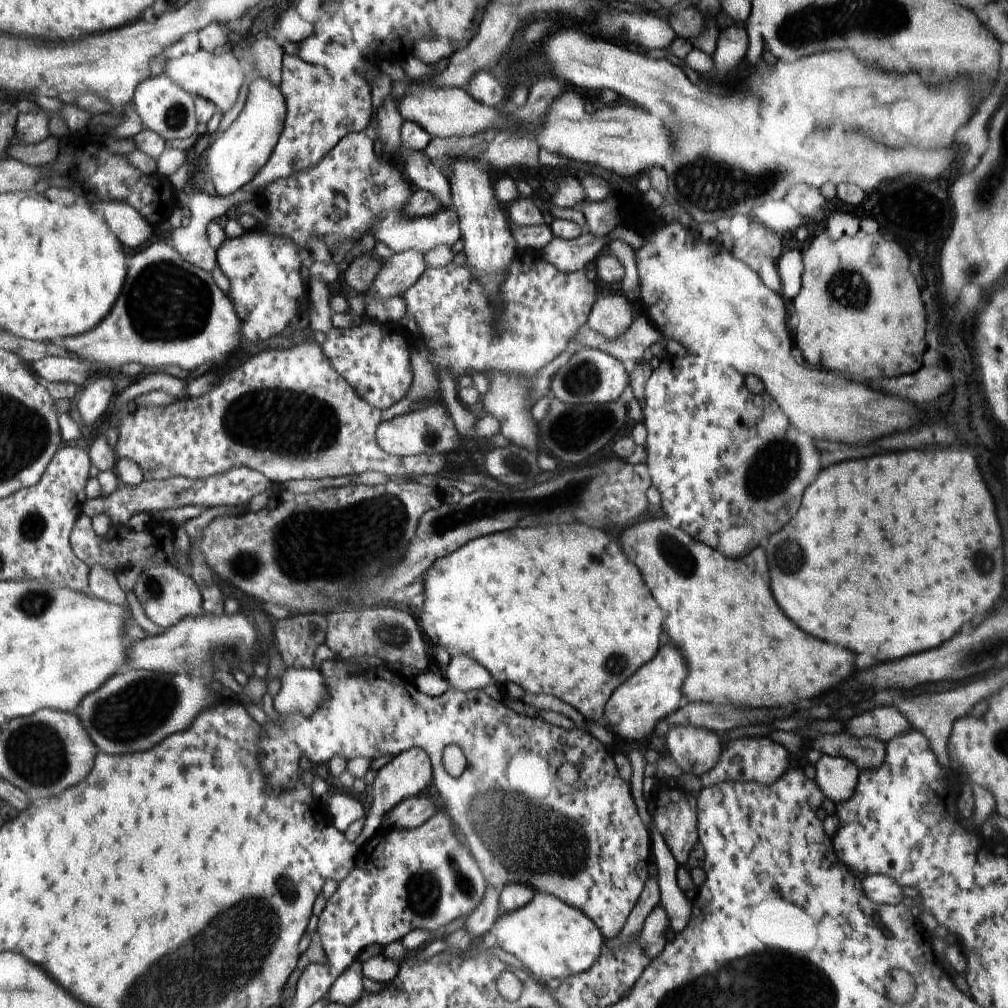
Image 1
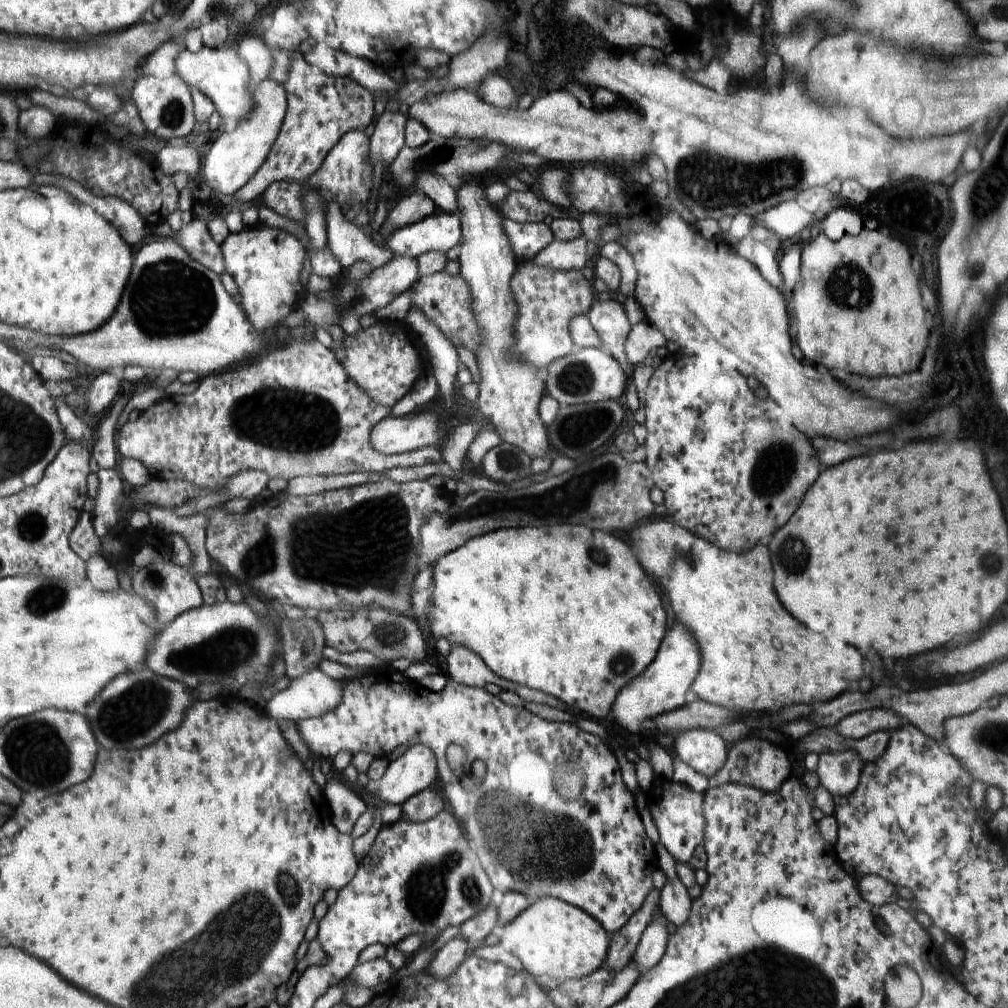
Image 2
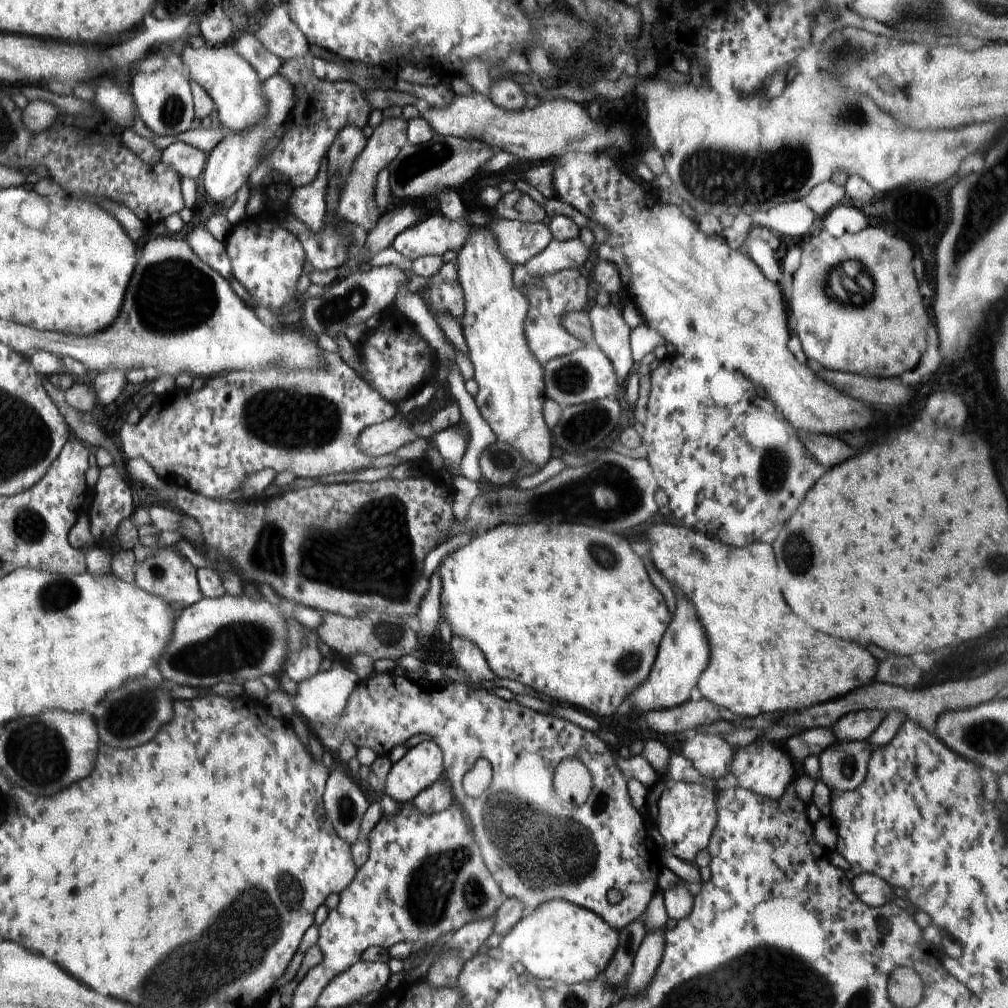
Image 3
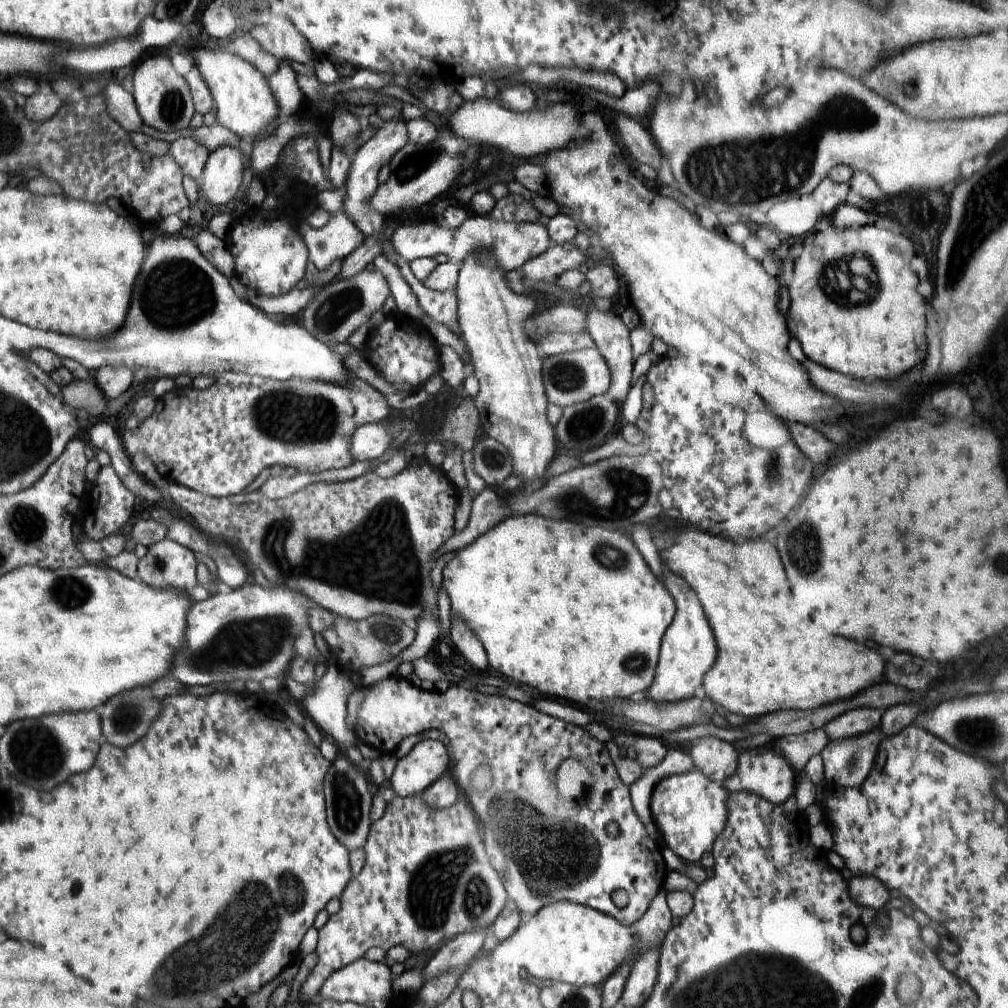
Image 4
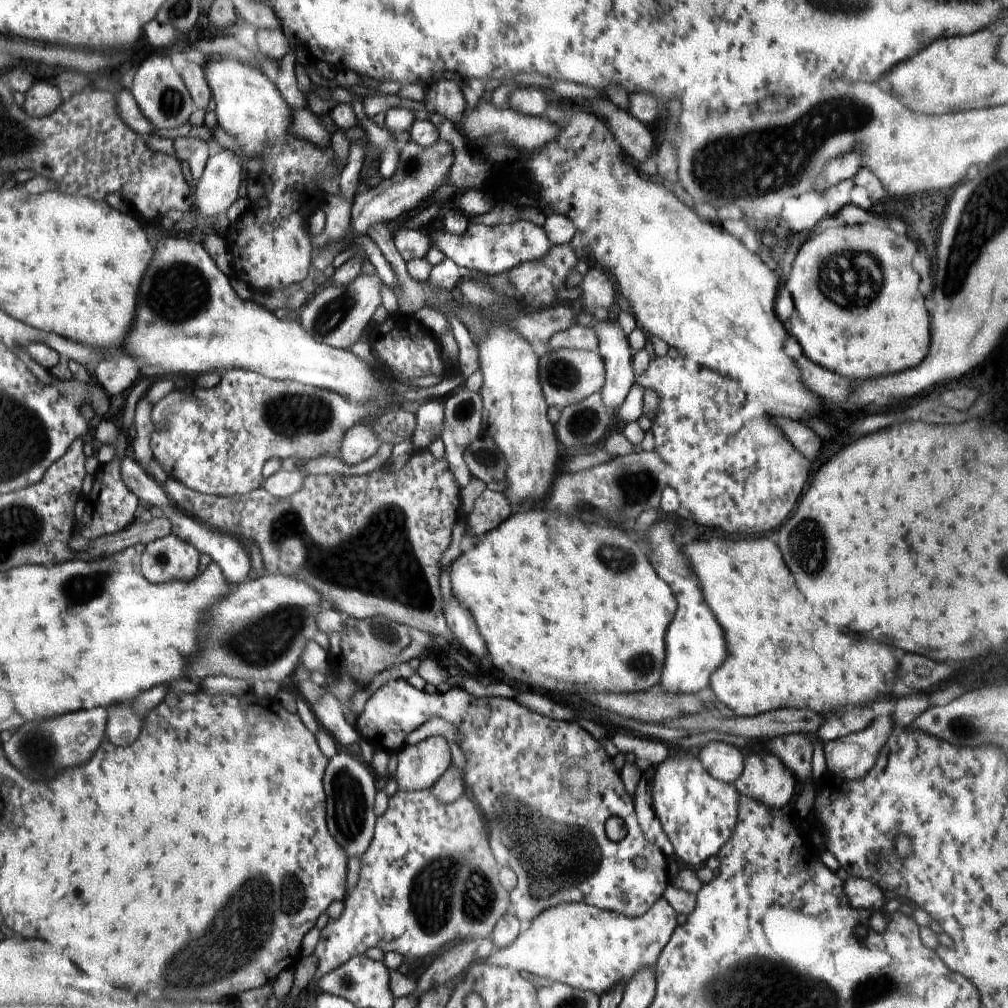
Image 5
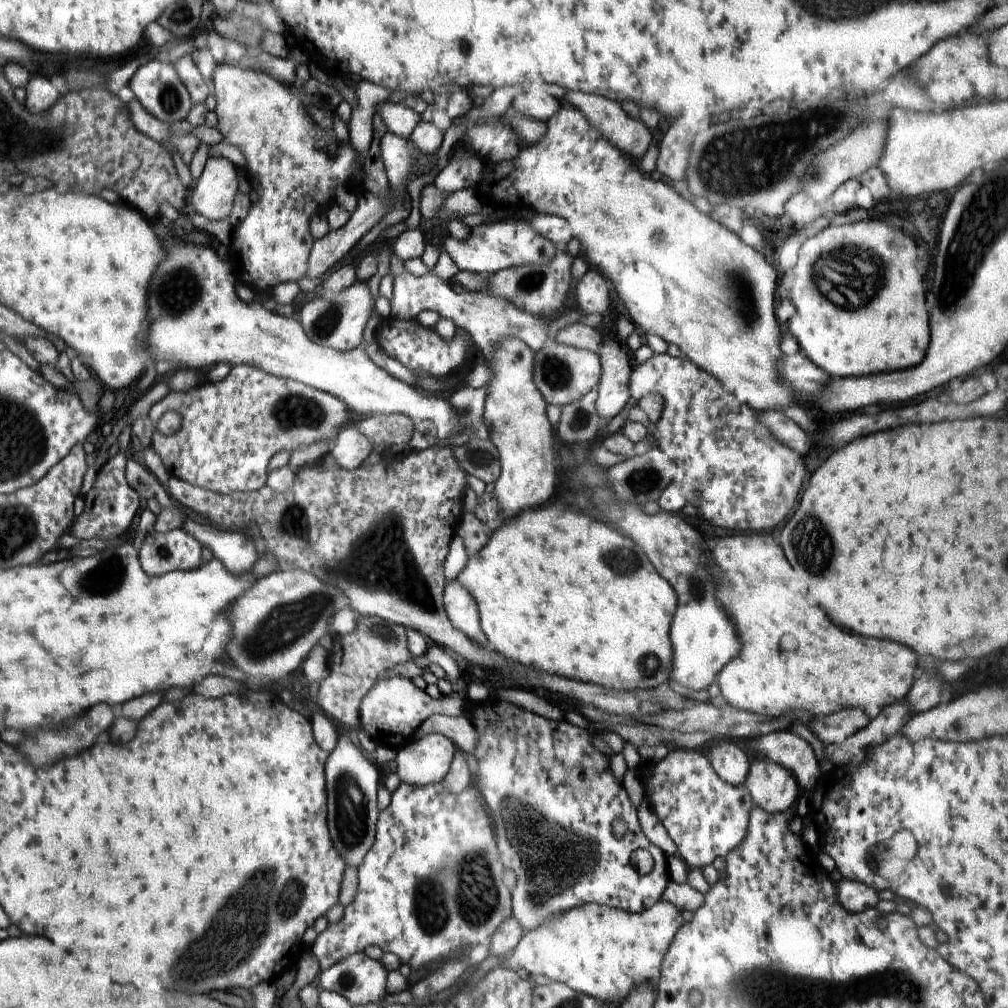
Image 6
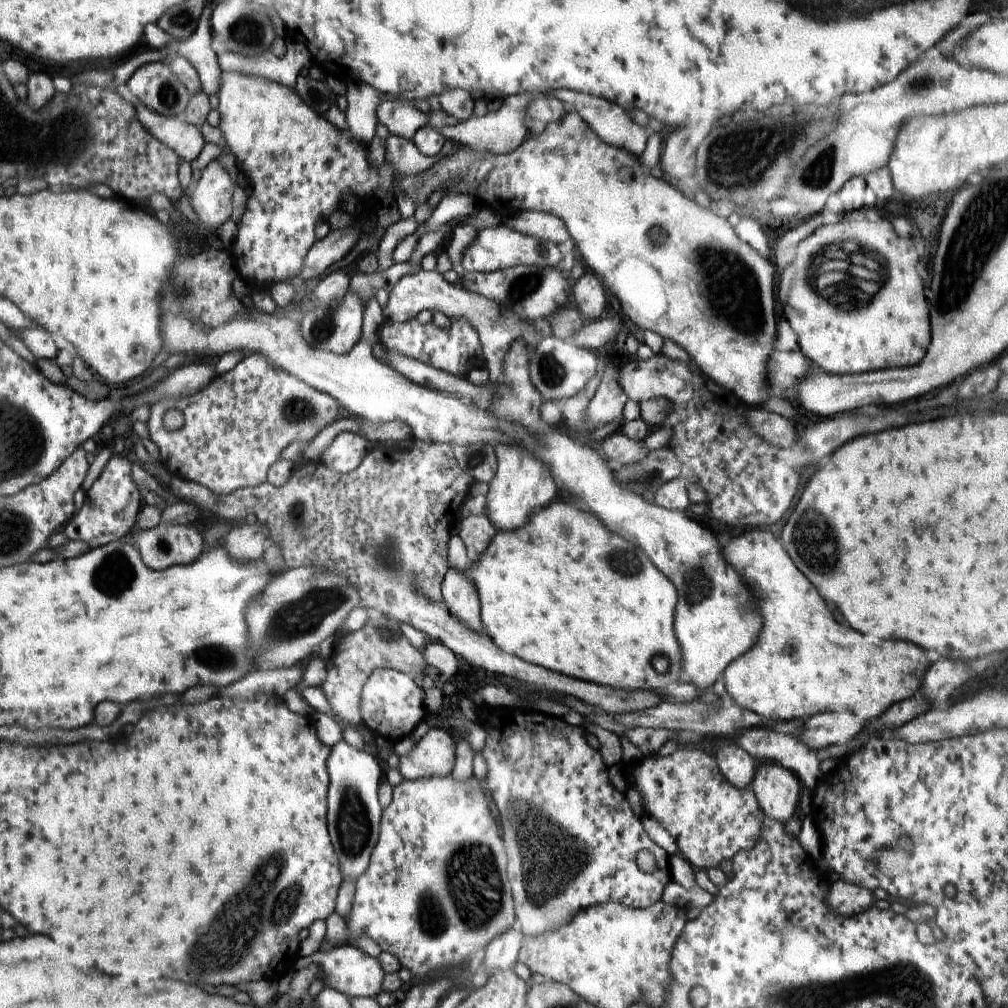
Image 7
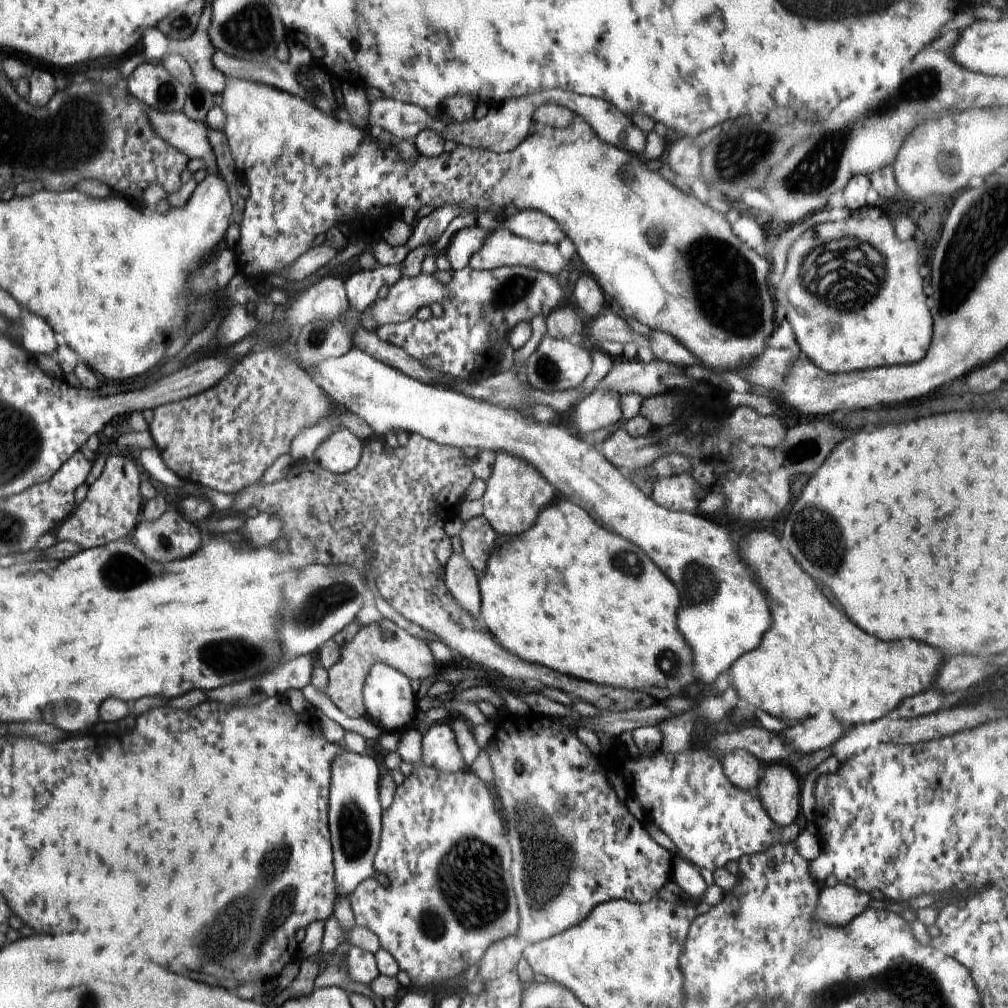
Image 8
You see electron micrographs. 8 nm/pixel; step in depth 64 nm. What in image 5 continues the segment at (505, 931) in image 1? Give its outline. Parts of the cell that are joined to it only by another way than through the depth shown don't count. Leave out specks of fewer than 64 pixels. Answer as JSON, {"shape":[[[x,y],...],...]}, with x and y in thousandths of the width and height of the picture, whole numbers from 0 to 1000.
{"shape":[[[658,889],[633,911],[581,896],[556,896],[539,903],[519,919],[504,938],[488,943],[480,953],[516,964],[522,962],[530,968],[540,968],[546,974],[554,973],[595,988],[611,975],[619,973],[621,976],[633,961],[650,958],[655,943],[673,919],[672,908]]]}

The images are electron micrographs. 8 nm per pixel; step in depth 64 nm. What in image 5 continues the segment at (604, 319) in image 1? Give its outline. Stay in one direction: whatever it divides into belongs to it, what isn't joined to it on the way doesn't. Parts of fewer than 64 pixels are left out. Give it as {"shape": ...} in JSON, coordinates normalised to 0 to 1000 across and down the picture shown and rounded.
{"shape":[[[581,308],[571,313],[571,322],[577,322],[587,325],[587,329],[593,333],[593,351],[598,357],[600,365],[599,383],[596,387],[597,401],[601,403],[601,407],[607,407],[610,410],[621,397],[621,393],[625,389],[629,381],[629,369],[627,367],[628,348],[623,341],[623,334],[617,327],[613,319],[605,319],[600,317],[591,317],[585,309]]]}

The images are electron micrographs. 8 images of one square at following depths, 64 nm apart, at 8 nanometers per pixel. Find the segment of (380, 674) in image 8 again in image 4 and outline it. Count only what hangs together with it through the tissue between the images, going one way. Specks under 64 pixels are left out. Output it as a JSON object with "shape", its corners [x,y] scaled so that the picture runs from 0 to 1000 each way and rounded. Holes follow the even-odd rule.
{"shape":[[[388,669],[379,675],[372,676],[368,680],[359,683],[361,685],[364,684],[364,686],[357,697],[353,710],[353,718],[351,718],[351,722],[349,722],[349,724],[351,724],[350,728],[353,732],[353,736],[361,736],[361,738],[372,742],[377,749],[380,749],[387,747],[391,748],[395,738],[397,738],[401,732],[405,732],[405,730],[409,730],[409,728],[421,727],[423,724],[429,724],[429,722],[431,722],[431,724],[437,724],[437,726],[444,732],[444,738],[446,738],[446,740],[442,742],[445,752],[449,756],[449,759],[445,762],[445,766],[449,768],[457,788],[461,789],[461,793],[469,804],[470,809],[474,812],[476,823],[479,825],[478,833],[480,841],[482,841],[482,847],[484,847],[488,859],[492,861],[492,865],[494,865],[494,867],[498,869],[498,873],[500,873],[499,878],[503,887],[502,900],[513,903],[519,910],[519,913],[532,907],[539,899],[554,894],[565,894],[588,901],[589,903],[598,905],[612,912],[616,918],[620,920],[624,920],[637,911],[637,908],[643,903],[646,893],[657,883],[659,869],[661,869],[661,865],[664,864],[664,861],[657,849],[657,844],[650,839],[649,831],[646,831],[643,826],[641,826],[639,818],[637,818],[635,813],[633,813],[633,809],[631,809],[631,805],[627,802],[624,782],[614,771],[613,765],[609,760],[608,754],[605,752],[600,737],[596,737],[590,733],[579,721],[554,714],[545,708],[540,708],[532,704],[524,698],[518,698],[501,690],[476,688],[456,678],[446,679],[442,686],[432,684],[421,686],[418,682],[410,680],[405,673],[397,672],[394,669]],[[563,752],[574,753],[574,755],[588,768],[588,781],[585,784],[585,789],[580,799],[571,798],[571,800],[563,800],[563,798],[554,790],[554,786],[552,786],[550,768],[552,768],[552,764],[556,758]],[[477,758],[486,759],[489,771],[488,778],[480,786],[474,788],[466,782],[466,769]],[[605,815],[609,815],[609,817],[613,819],[613,827],[611,827],[611,829],[607,829],[601,825],[601,818],[605,817]],[[609,885],[621,885],[621,897],[619,897],[617,901],[609,897],[609,893],[607,893],[607,887],[609,887]]]}

